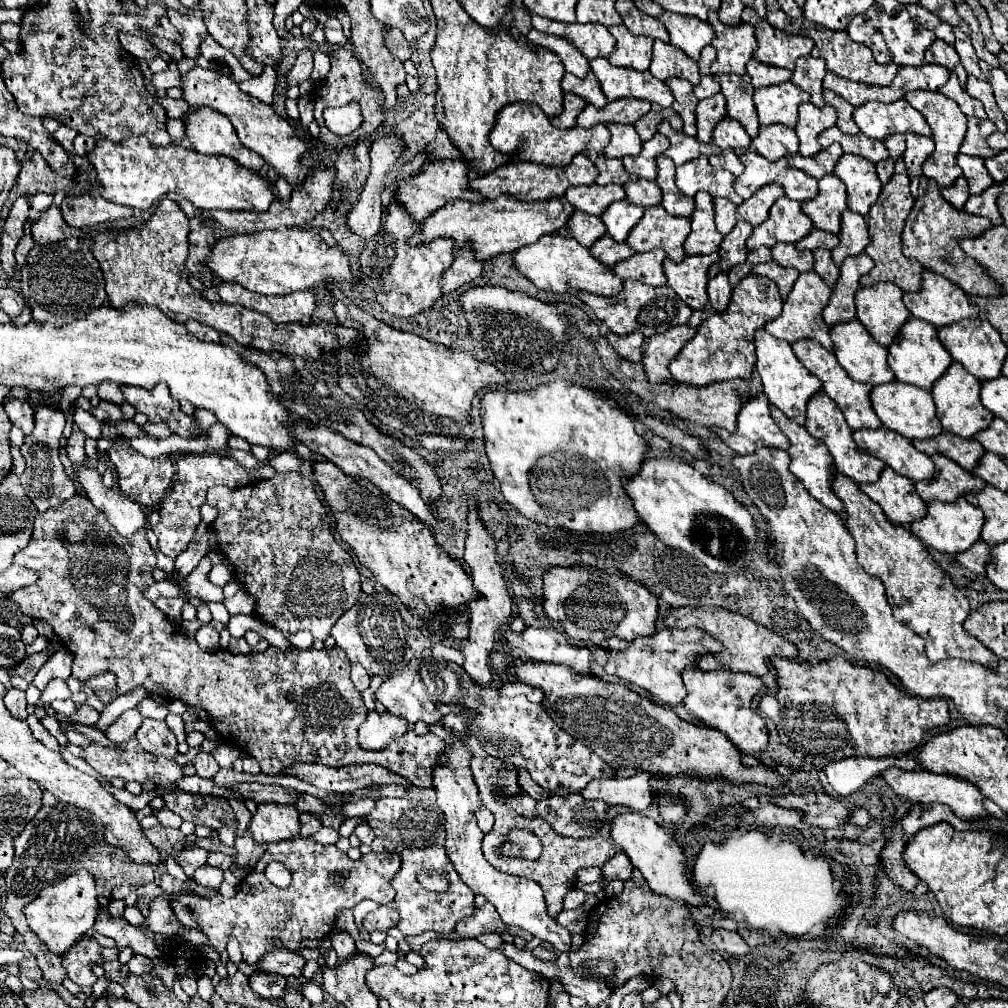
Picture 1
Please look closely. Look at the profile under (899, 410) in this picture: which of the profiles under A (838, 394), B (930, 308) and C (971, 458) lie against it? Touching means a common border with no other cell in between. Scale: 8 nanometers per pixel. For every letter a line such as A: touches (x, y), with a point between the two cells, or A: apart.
A: touches (873, 409)
B: apart
C: touches (928, 438)

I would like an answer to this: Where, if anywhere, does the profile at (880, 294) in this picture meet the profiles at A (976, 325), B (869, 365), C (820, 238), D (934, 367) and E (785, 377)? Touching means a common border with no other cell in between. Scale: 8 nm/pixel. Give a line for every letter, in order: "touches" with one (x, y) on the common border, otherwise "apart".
A: apart
B: touches (871, 333)
C: apart
D: touches (899, 331)
E: apart

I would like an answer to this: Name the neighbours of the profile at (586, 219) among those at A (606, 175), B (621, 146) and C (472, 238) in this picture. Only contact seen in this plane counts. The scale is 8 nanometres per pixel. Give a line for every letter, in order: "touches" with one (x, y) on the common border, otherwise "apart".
A: apart
B: apart
C: touches (567, 221)

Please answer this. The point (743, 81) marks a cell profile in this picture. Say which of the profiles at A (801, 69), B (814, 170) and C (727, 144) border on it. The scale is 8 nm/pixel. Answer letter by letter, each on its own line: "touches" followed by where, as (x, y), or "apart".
A: apart
B: apart
C: touches (742, 126)

